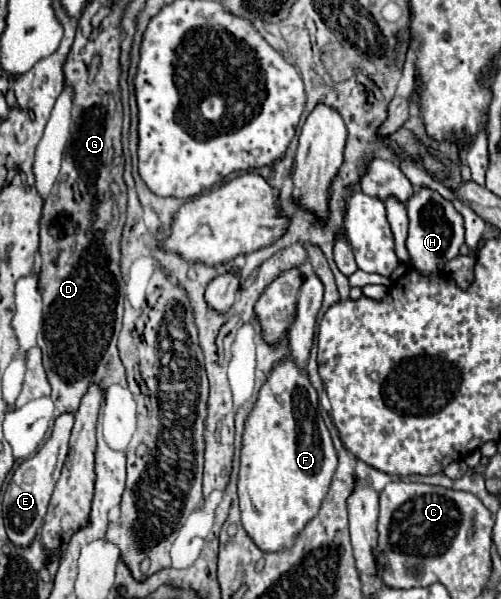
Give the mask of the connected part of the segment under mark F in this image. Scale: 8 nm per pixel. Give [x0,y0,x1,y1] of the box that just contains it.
[239,360,337,552]

